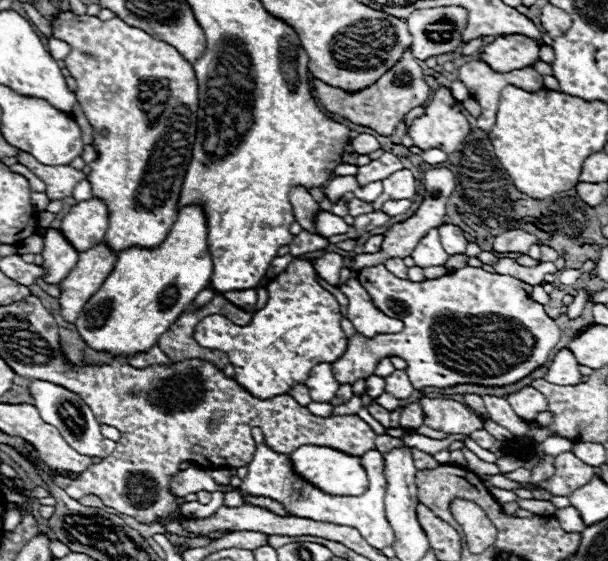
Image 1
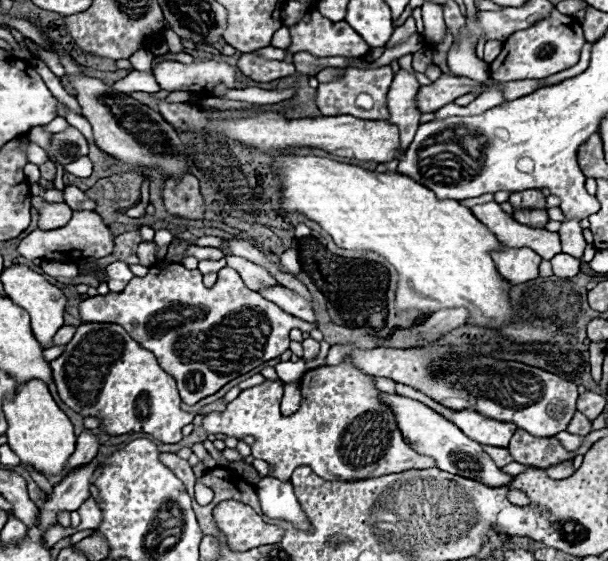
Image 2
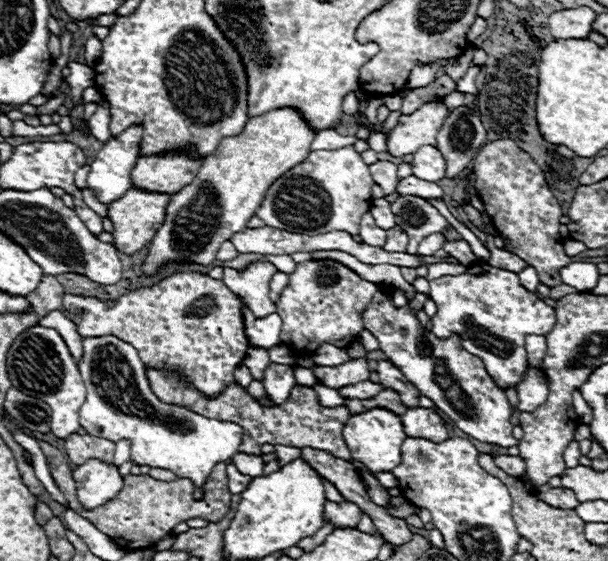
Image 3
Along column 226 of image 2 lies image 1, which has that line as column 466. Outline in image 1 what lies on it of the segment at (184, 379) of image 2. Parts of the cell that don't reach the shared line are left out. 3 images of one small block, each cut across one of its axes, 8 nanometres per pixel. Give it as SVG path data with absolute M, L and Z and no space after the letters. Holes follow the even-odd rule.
M382 264L364 268L358 272L360 284L372 296L372 304L380 308L386 316L400 318L404 322L404 330L396 334L380 334L376 338L364 338L354 334L348 340L348 352L336 364L332 364L332 374L340 384L354 384L360 378L368 378L374 374L374 368L382 358L398 356L408 362L408 376L414 388L436 386L448 388L454 384L482 384L482 386L504 386L518 382L534 368L548 362L552 348L560 340L560 328L548 314L544 306L536 304L530 294L520 286L520 280L504 274L490 274L482 268L466 266L462 270L454 270L434 280L410 282L396 278Z

